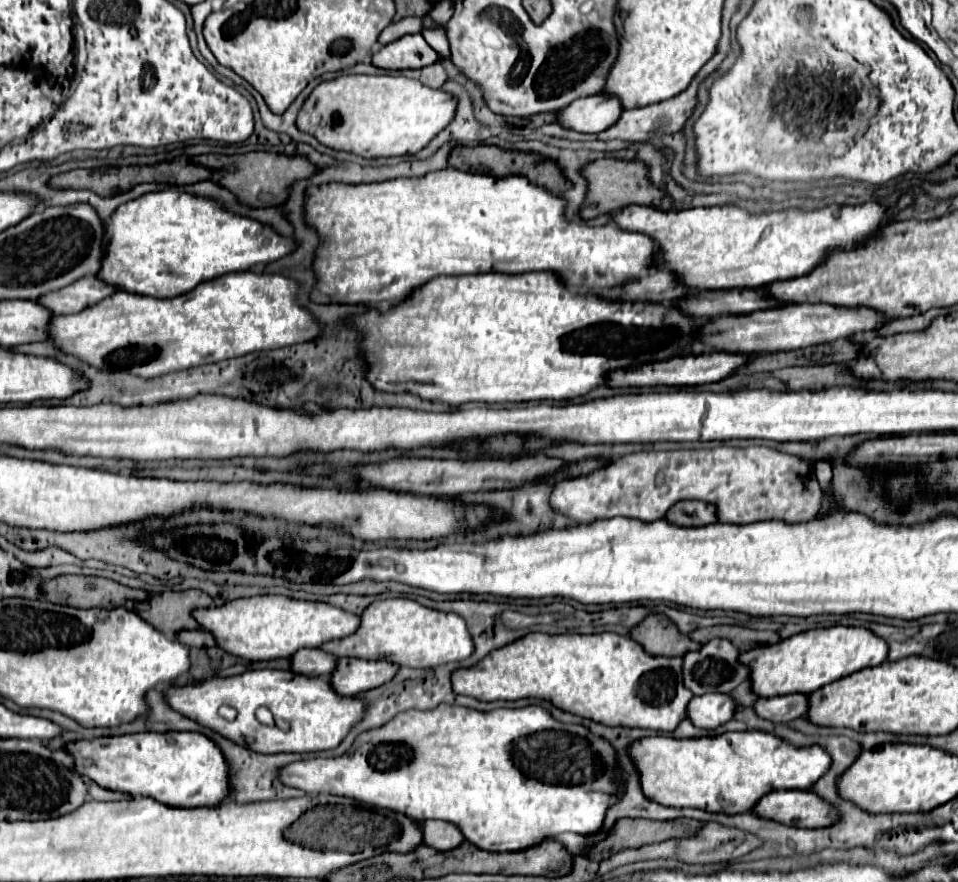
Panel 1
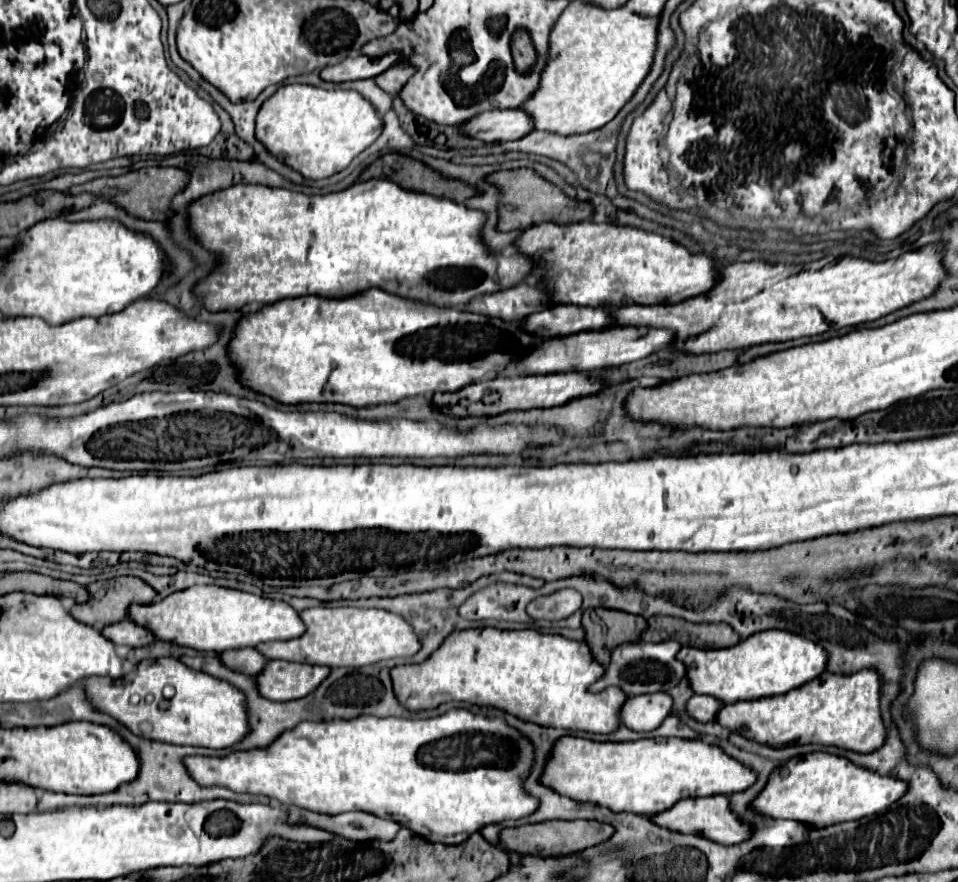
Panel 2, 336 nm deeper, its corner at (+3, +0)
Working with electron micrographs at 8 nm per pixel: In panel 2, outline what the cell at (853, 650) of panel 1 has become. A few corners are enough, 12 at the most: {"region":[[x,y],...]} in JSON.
{"region":[[790,631],[682,647],[690,689],[722,703],[792,691],[824,649]]}

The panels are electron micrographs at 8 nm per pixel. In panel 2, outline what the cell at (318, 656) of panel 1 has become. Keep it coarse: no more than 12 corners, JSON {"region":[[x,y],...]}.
{"region":[[252,647],[218,655],[220,663],[244,675],[258,675],[268,663]]}

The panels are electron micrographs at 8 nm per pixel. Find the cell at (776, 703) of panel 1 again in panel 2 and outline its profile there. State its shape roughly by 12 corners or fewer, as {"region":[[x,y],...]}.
{"region":[[692,695],[686,703],[688,717],[714,721],[722,703],[708,695]]}

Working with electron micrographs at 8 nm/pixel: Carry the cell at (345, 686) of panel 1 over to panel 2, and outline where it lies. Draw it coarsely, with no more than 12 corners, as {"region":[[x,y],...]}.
{"region":[[268,661],[254,677],[270,701],[312,693],[326,667]]}

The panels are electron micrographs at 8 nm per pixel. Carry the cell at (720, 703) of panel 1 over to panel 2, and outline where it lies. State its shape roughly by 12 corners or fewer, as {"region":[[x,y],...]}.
{"region":[[666,693],[628,697],[620,725],[652,731],[670,715]]}

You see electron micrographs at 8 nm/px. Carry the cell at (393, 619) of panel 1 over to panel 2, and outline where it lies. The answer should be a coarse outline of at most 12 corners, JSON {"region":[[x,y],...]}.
{"region":[[312,607],[268,659],[362,667],[412,657],[418,635],[384,609]]}

